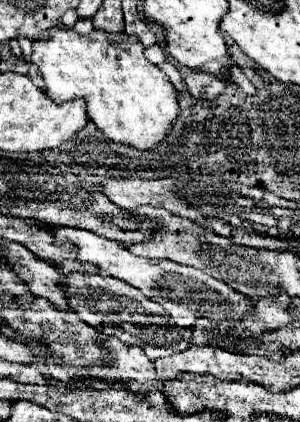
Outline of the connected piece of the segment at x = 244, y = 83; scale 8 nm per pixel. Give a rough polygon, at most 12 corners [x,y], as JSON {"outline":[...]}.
{"outline":[[232,66],[229,73],[233,81],[248,95],[256,95],[252,82],[237,66]]}

